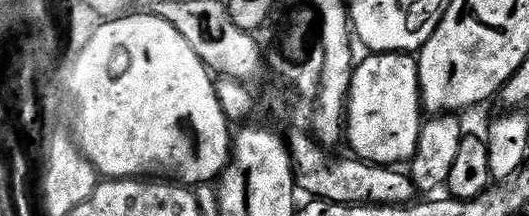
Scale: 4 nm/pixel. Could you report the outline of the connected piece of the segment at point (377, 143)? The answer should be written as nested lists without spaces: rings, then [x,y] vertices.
[[[385,52],[365,55],[365,60],[355,65],[352,86],[348,92],[346,144],[353,148],[359,159],[369,164],[400,166],[411,161],[416,152],[421,131],[426,123],[420,99],[420,66],[411,55],[403,52]]]

